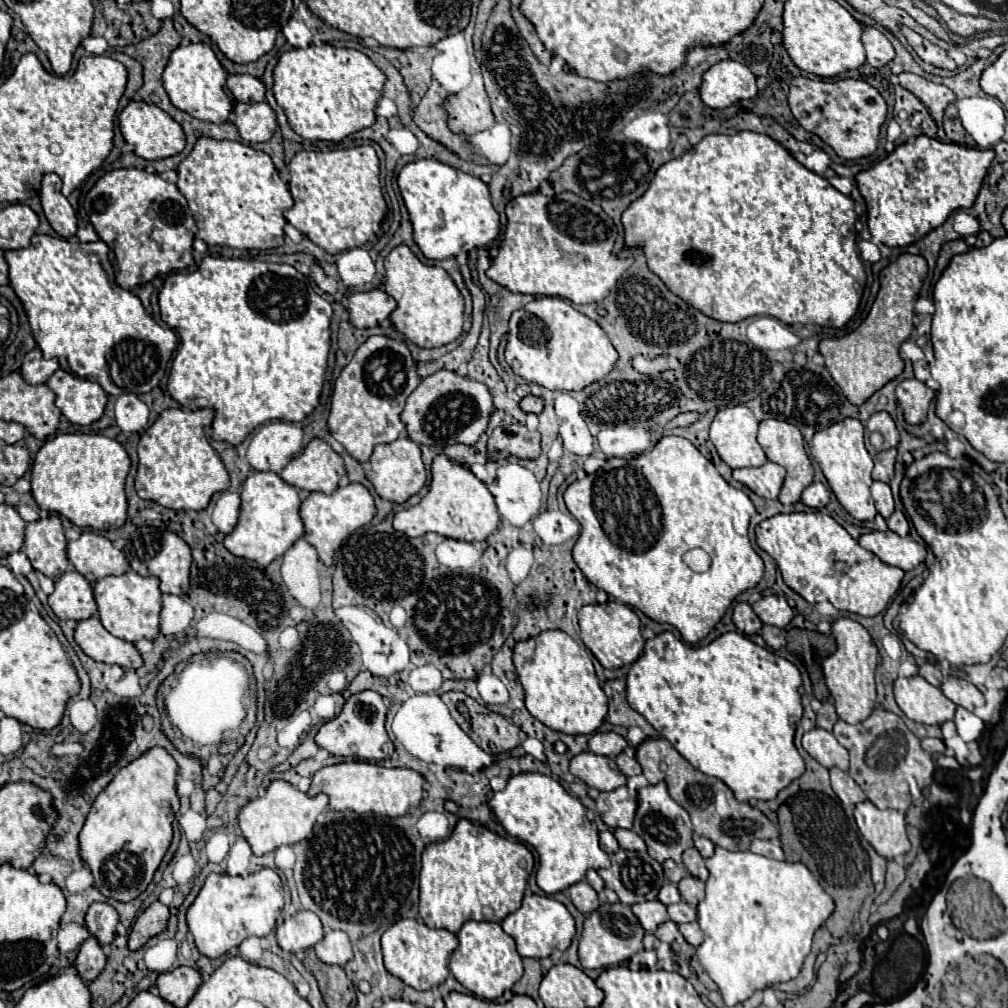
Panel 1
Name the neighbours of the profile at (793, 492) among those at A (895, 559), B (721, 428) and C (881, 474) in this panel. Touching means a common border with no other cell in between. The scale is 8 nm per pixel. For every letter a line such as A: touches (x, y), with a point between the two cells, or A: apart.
A: apart
B: touches (759, 443)
C: apart

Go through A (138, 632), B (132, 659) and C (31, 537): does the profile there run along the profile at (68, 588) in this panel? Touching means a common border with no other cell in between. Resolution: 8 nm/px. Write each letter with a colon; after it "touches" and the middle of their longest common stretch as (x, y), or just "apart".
A: touches (94, 599)
B: touches (87, 617)
C: touches (62, 574)

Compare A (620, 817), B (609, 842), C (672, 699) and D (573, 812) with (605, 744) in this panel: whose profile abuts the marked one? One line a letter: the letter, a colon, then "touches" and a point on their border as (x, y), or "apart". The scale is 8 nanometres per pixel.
A: apart
B: apart
C: apart
D: apart

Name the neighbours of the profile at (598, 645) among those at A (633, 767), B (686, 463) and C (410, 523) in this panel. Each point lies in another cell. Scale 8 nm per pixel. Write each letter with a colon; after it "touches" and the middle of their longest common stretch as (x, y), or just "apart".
A: apart
B: touches (624, 603)
C: apart

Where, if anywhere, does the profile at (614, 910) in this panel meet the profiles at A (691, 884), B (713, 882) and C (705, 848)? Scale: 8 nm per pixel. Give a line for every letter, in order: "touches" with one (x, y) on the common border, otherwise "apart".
A: apart
B: apart
C: apart

